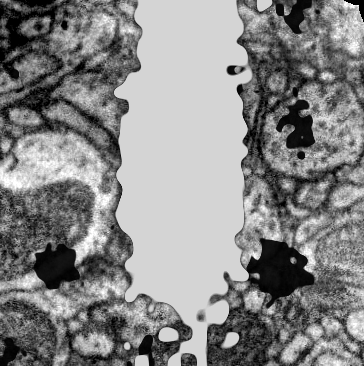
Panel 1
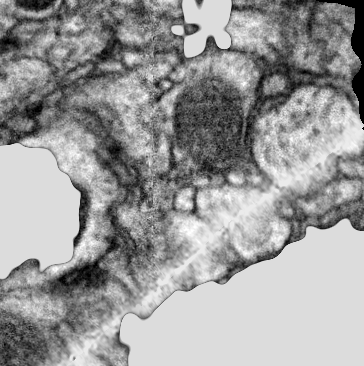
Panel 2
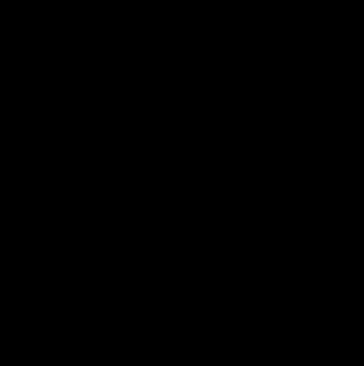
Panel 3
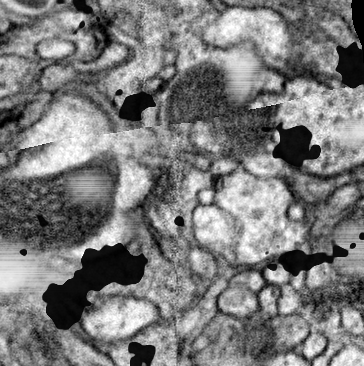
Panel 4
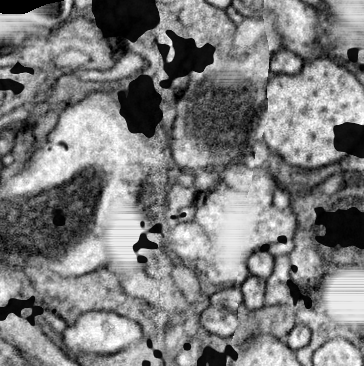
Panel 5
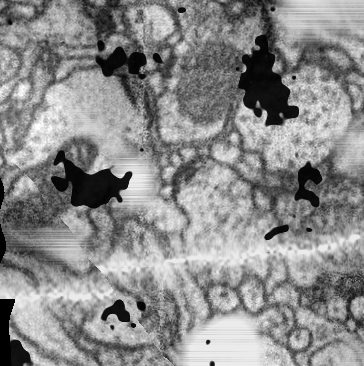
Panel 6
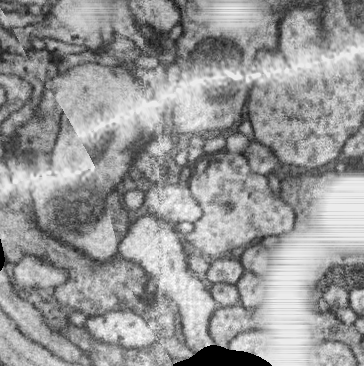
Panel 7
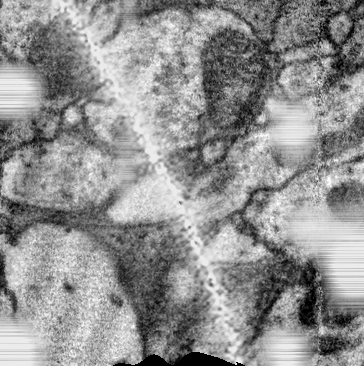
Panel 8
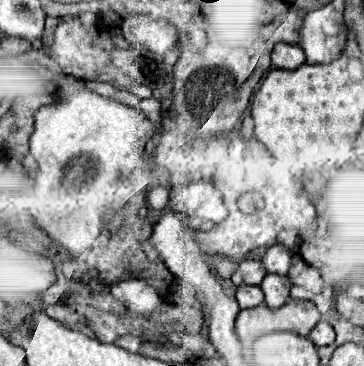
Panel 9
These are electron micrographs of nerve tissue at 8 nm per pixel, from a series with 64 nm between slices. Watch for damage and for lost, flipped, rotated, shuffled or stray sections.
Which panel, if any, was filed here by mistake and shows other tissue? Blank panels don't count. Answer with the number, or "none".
8

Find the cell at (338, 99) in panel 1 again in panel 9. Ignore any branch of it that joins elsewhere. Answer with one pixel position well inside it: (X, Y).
(308, 115)

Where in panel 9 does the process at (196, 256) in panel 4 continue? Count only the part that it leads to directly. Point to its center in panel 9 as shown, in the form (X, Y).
(227, 268)

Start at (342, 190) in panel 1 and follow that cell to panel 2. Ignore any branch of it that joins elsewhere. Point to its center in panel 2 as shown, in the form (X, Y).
(344, 191)

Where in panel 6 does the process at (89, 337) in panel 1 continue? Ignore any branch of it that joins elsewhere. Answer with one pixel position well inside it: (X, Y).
(124, 327)

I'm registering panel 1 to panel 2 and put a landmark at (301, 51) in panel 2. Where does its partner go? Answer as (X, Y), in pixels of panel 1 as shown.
(308, 45)

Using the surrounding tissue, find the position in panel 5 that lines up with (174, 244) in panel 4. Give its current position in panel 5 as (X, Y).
(157, 261)

